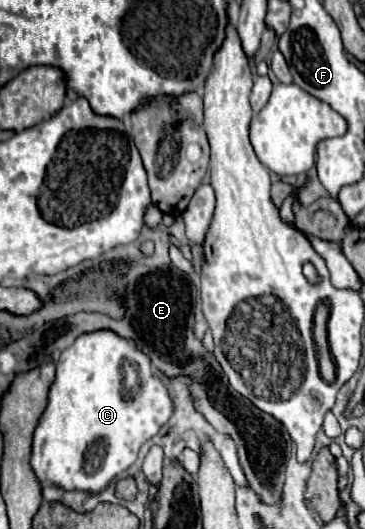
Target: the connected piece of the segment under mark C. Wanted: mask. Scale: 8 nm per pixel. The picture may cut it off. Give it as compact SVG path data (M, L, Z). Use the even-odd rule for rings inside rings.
M109 329L83 333L71 347L61 351L57 361L57 377L49 391L49 405L35 429L31 455L33 471L39 481L49 479L63 489L87 489L97 493L105 489L115 475L133 465L141 445L159 433L173 411L175 399L171 399L167 383L157 377L157 369L151 365L149 355L137 349L131 339Z

